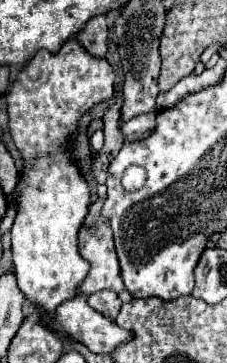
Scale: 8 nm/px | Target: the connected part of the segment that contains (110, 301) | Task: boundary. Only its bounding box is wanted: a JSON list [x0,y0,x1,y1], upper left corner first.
[87,291,121,319]

